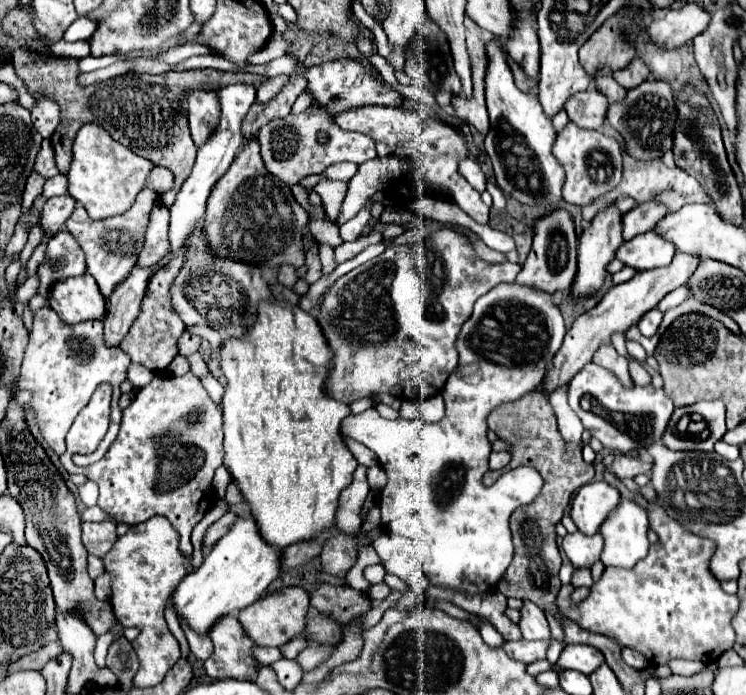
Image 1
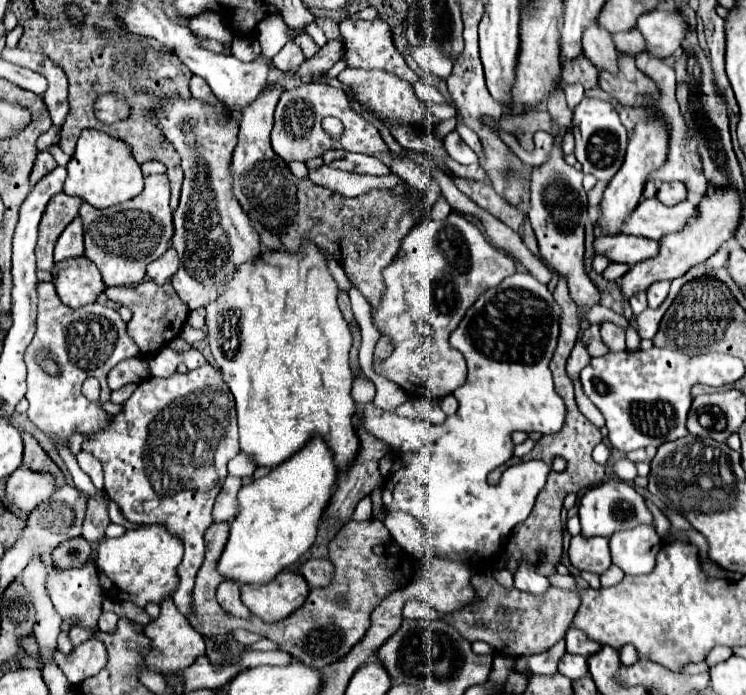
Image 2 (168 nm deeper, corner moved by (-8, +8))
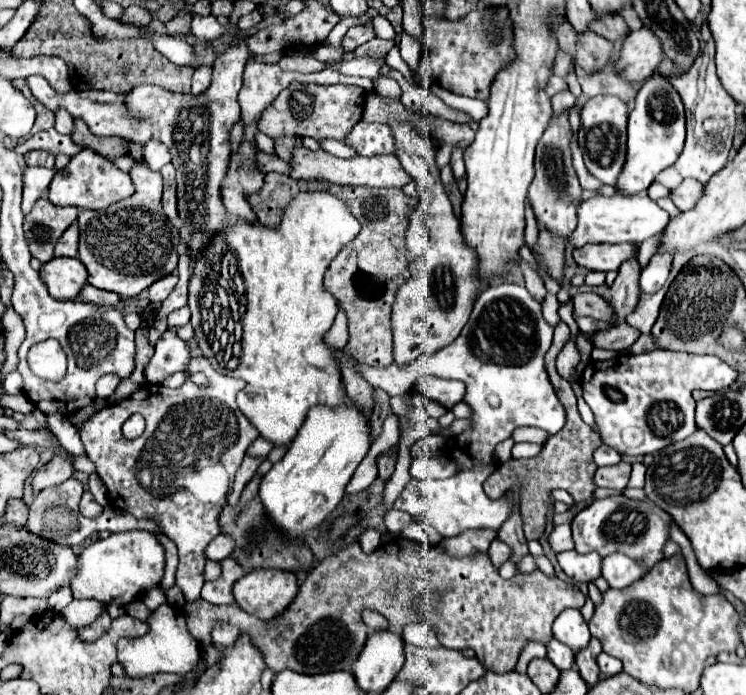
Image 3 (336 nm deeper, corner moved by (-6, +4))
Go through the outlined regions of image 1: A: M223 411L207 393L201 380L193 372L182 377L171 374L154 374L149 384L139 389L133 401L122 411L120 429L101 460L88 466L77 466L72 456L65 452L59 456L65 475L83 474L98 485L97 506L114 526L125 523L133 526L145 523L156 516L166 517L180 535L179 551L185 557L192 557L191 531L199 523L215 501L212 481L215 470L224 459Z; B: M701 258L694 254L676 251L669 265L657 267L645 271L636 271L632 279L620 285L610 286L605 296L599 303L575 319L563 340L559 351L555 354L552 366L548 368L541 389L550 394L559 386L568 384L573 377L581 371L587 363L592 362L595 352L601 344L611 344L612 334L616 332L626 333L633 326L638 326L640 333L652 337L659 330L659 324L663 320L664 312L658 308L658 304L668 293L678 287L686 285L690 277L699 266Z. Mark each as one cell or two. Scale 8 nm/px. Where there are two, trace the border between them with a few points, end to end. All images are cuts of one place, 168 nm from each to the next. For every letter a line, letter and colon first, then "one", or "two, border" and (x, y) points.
A: one
B: two, border (657, 306), (647, 310), (638, 319), (637, 324)

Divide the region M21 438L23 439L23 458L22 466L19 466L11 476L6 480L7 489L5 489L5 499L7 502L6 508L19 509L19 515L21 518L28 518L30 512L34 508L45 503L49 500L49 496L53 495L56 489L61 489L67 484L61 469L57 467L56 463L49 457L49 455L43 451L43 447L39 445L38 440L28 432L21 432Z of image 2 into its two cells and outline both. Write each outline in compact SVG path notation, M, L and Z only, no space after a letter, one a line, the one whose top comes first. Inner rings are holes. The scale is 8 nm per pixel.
M21 432L23 439L23 458L22 467L30 469L31 471L48 473L56 480L56 489L61 489L67 484L61 469L57 467L56 463L43 451L43 447L39 445L38 440L28 432Z
M22 466L6 482L6 508L19 509L21 518L28 518L30 512L49 500L56 490L56 480L51 474L31 471Z

